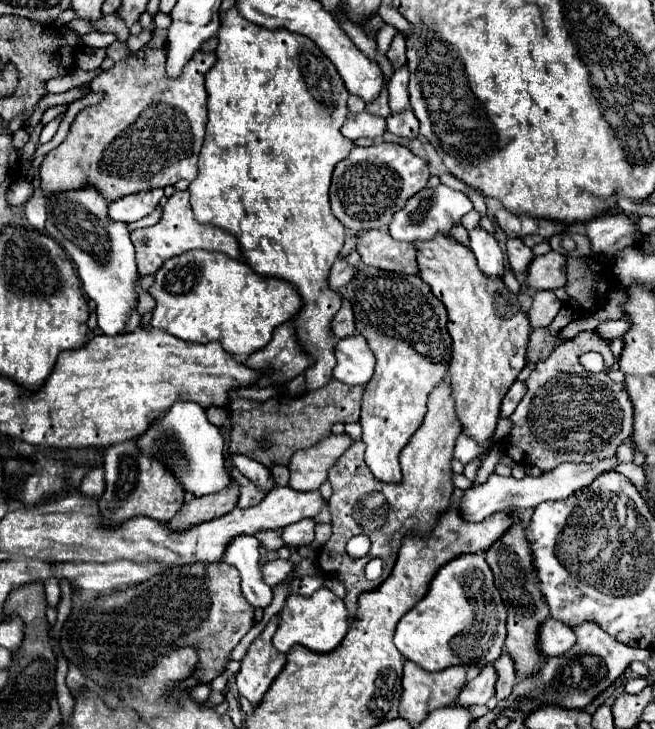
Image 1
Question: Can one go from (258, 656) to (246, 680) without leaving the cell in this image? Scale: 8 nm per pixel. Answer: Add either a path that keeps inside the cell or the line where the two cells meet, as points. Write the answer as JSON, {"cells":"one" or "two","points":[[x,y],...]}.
{"cells":"one","points":[[260,671]]}

